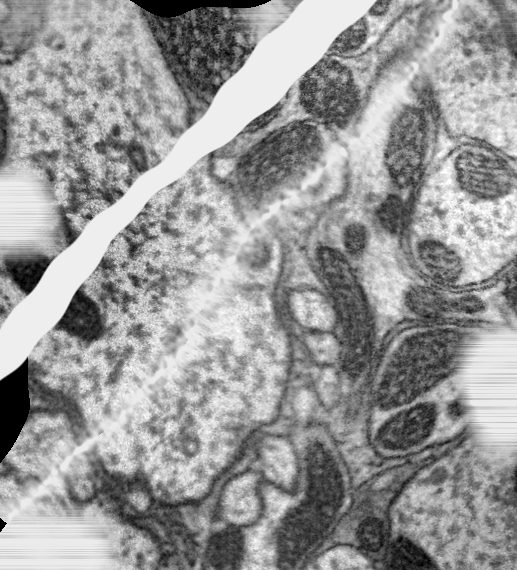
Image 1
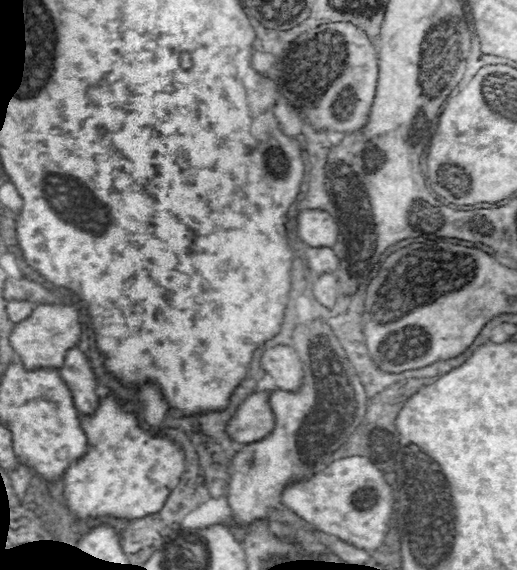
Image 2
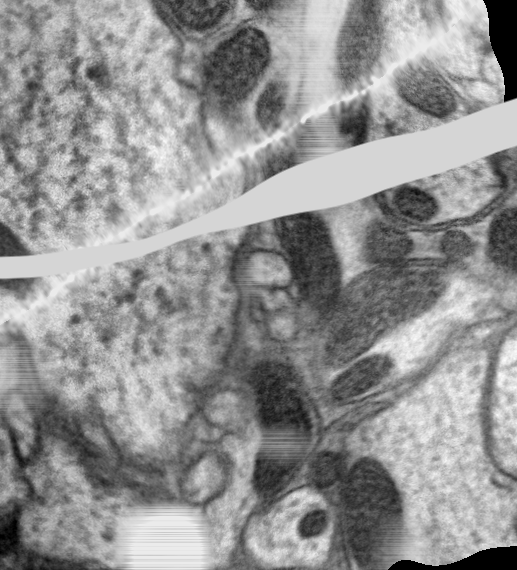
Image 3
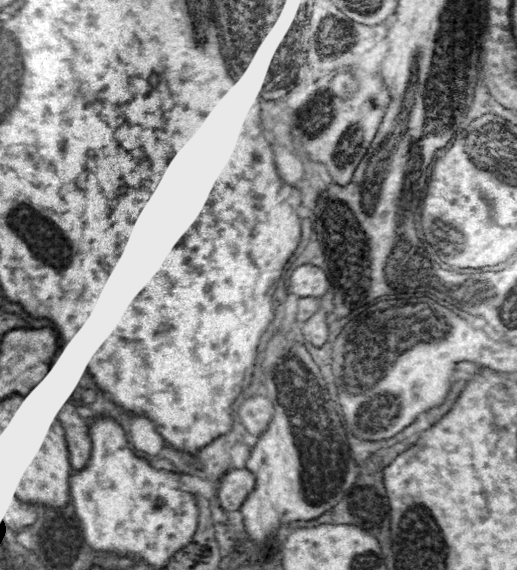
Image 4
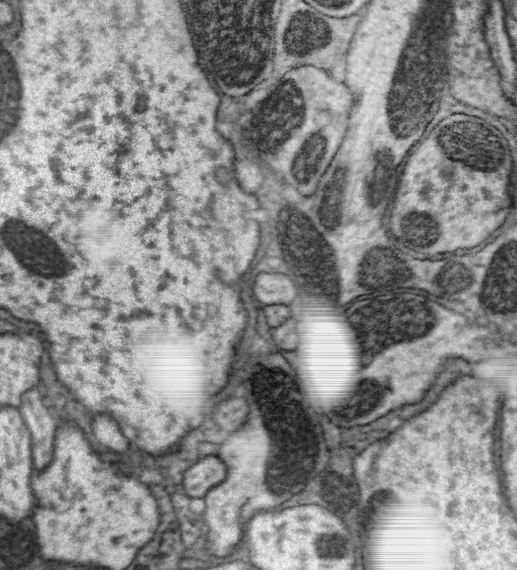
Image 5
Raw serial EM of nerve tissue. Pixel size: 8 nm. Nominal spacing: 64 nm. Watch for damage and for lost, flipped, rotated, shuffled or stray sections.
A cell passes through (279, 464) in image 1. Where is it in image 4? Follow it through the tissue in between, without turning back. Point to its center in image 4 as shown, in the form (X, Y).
(255, 414)

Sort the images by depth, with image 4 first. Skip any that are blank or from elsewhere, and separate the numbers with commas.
4, 5, 3, 2, 1

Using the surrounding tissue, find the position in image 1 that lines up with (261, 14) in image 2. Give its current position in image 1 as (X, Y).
(199, 86)

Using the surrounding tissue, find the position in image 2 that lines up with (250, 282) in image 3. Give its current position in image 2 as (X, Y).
(299, 240)

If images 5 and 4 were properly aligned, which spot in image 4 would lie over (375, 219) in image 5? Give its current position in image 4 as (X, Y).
(408, 218)

